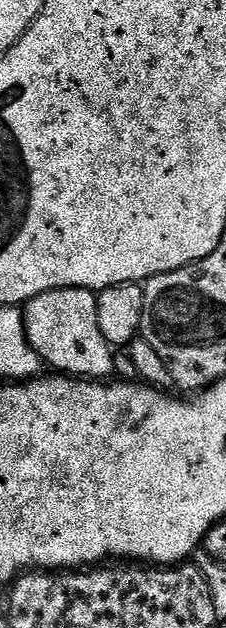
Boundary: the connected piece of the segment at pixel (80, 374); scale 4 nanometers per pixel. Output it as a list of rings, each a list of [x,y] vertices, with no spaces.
[[[51,289],[30,299],[23,306],[24,326],[30,347],[38,351],[41,362],[45,366],[53,365],[55,372],[77,379],[108,379],[113,376],[113,346],[102,335],[102,327],[98,327],[98,303],[96,293],[91,289]]]

